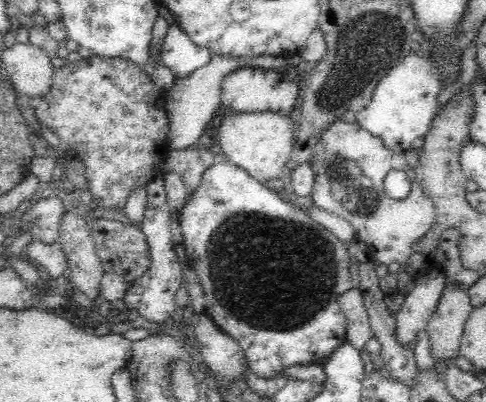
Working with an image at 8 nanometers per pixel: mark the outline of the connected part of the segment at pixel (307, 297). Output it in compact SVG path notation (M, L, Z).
M223 159L218 160L202 175L198 188L189 196L186 204L178 211L178 224L182 229L182 245L189 258L190 268L196 273L198 282L204 291L205 312L217 328L224 332L240 346L244 356L248 359L249 368L260 378L272 378L288 366L320 365L330 354L347 342L346 317L338 304L339 296L354 287L356 276L349 259L348 249L342 245L335 235L312 219L308 212L294 204L287 203L268 187L250 176L244 168Z

